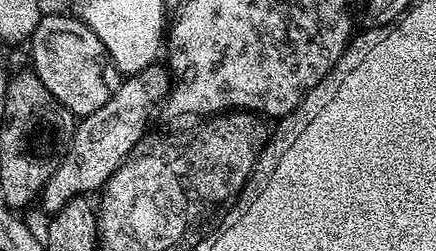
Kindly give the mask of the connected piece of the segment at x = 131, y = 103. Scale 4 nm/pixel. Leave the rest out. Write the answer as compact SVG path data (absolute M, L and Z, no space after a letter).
M155 62L140 70L134 76L126 76L119 83L117 90L91 116L83 116L77 121L74 137L52 178L40 193L40 204L46 214L64 210L68 202L77 196L86 196L90 192L97 193L112 178L112 174L135 151L134 148L146 132L150 124L150 115L154 107L165 101L172 79L165 67Z

